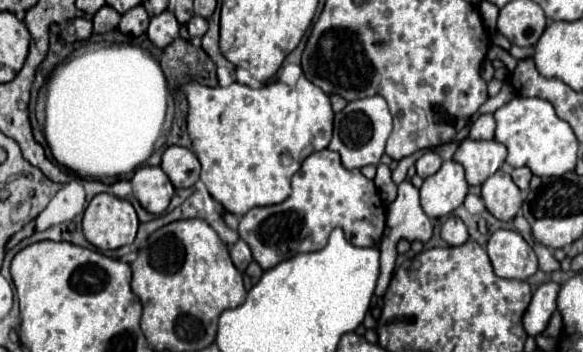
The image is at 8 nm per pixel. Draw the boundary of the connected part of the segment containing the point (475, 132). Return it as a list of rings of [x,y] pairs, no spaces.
[[[485,113],[485,115],[479,115],[469,131],[469,137],[471,139],[493,139],[495,135],[495,119],[493,115]]]

